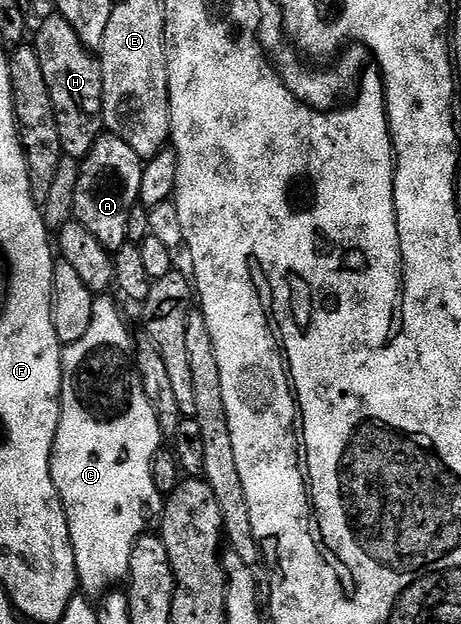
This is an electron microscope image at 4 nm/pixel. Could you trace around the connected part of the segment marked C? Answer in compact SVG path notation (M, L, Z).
M100 294L94 299L94 310L90 318L90 330L82 334L78 342L67 345L62 352L62 386L60 387L60 421L52 447L52 481L60 495L60 501L64 503L66 518L70 526L70 542L74 546L74 562L76 563L76 579L79 587L85 593L100 592L107 593L115 589L119 582L127 581L130 570L130 554L134 550L134 542L139 536L149 531L148 523L155 521L162 512L162 497L160 491L154 486L152 477L152 459L162 448L162 437L158 418L154 418L154 406L146 398L146 394L140 385L140 375L136 373L136 362L134 359L134 339L128 333L128 324L120 313L120 308L111 300L111 295Z

